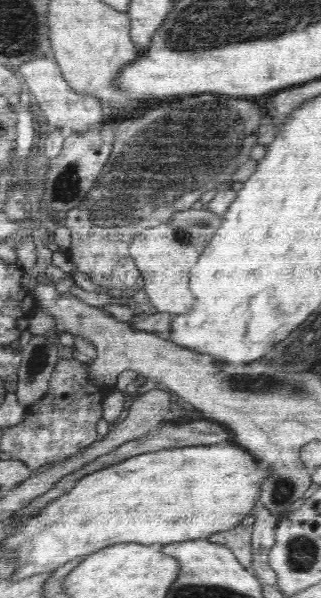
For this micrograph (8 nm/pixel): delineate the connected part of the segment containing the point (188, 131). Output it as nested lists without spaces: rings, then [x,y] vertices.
[[[205,93],[177,101],[161,103],[145,109],[143,115],[121,122],[115,131],[115,147],[101,176],[87,192],[87,197],[62,217],[62,225],[71,231],[69,261],[77,271],[87,273],[93,283],[102,287],[135,290],[144,287],[142,273],[130,257],[130,245],[141,229],[155,227],[169,221],[177,211],[189,209],[203,193],[229,182],[231,175],[249,160],[251,148],[256,145],[258,129],[265,118],[264,109],[255,103],[235,97],[221,97]]]

